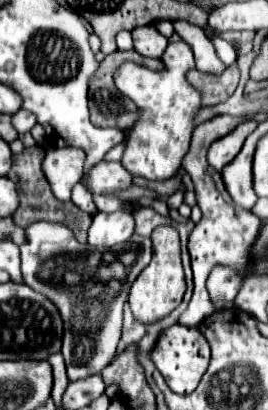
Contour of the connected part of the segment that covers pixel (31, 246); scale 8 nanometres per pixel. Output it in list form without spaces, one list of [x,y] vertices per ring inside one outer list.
[[[33,223],[25,229],[25,243],[19,247],[21,249],[21,269],[23,269],[23,281],[39,291],[49,295],[49,299],[61,309],[61,317],[65,321],[65,337],[63,337],[63,357],[67,363],[67,375],[69,381],[77,381],[81,377],[89,377],[93,373],[101,373],[101,369],[105,369],[105,365],[109,365],[115,357],[115,349],[121,337],[121,321],[123,321],[123,303],[127,301],[131,283],[137,279],[137,275],[149,265],[151,261],[151,239],[143,237],[143,241],[139,239],[143,235],[133,235],[129,241],[133,241],[133,269],[117,269],[117,283],[111,283],[109,279],[99,279],[99,263],[93,265],[89,263],[91,255],[95,255],[99,249],[81,245],[79,241],[75,241],[69,235],[69,229],[59,225],[59,223]]]

